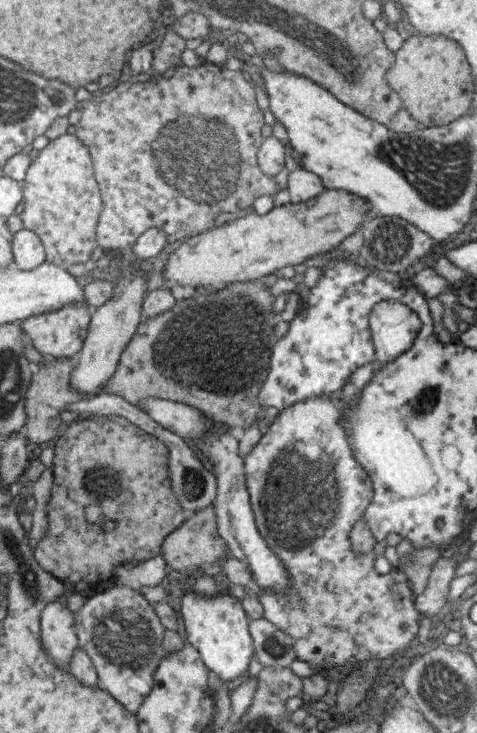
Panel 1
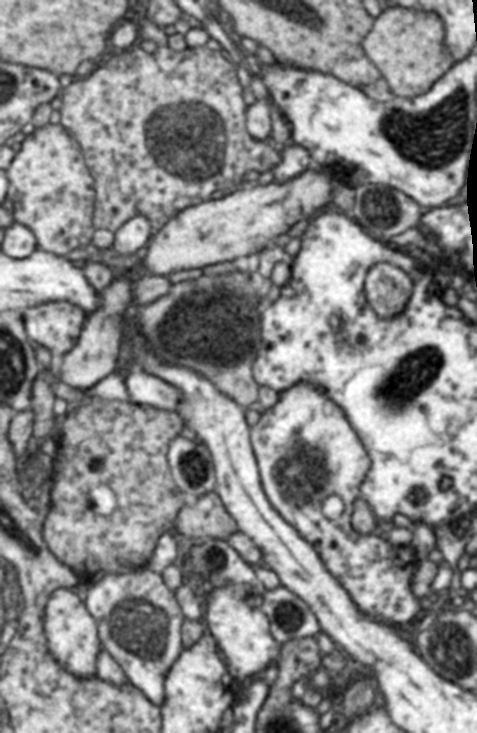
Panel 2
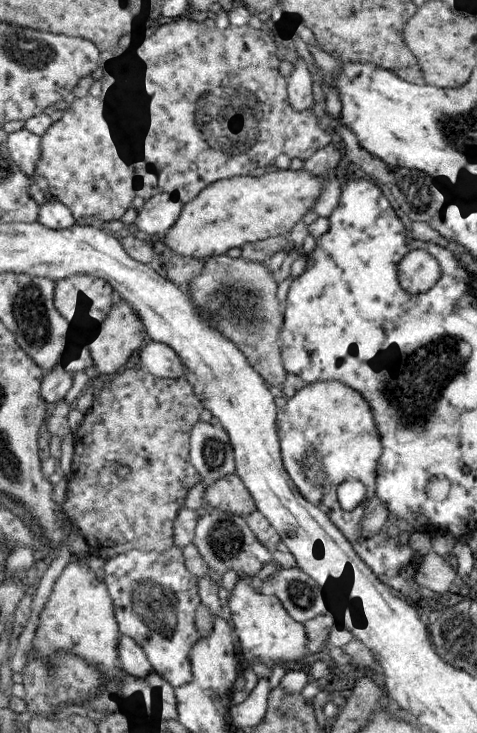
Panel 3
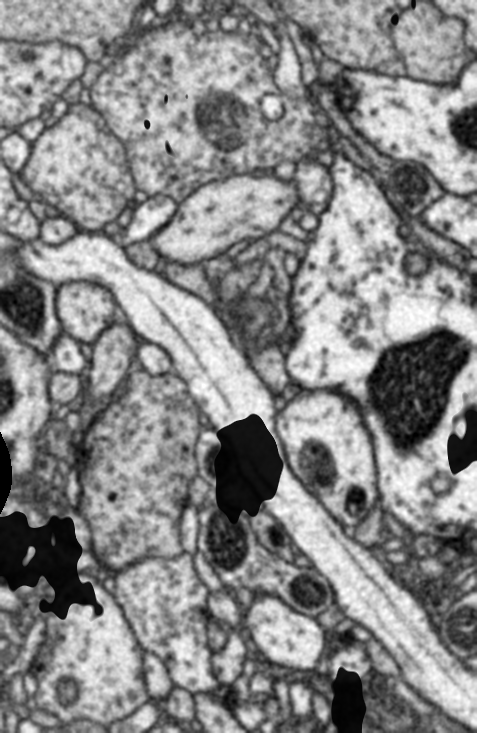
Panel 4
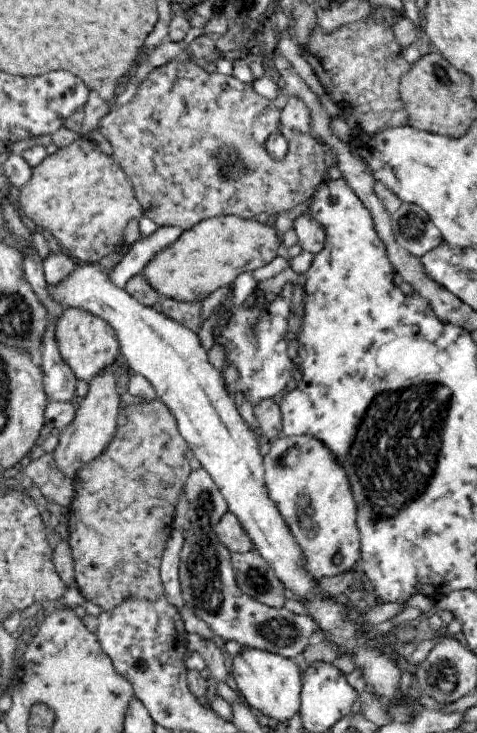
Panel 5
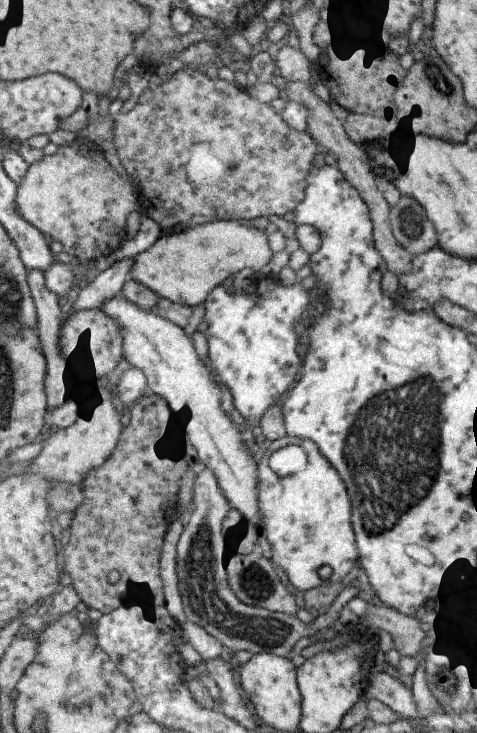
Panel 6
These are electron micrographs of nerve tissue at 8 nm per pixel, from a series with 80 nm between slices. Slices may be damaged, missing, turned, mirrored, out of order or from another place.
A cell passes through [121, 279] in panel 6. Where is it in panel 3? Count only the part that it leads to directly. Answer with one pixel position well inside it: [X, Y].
[159, 213]

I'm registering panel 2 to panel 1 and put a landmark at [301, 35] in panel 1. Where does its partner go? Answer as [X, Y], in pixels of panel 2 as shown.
[279, 7]

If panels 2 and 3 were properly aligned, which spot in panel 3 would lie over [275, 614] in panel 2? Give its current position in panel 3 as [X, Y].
[291, 594]

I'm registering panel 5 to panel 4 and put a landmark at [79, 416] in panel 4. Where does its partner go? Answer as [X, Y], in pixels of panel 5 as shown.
[69, 445]

